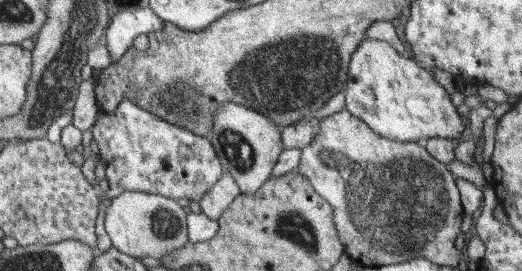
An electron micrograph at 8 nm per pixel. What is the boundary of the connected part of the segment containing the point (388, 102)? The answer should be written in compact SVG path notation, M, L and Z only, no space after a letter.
M366 37L360 47L352 55L347 81L346 104L344 109L351 115L364 120L374 132L387 139L400 141L424 142L427 138L443 137L457 142L457 137L463 133L465 125L451 103L451 95L433 81L431 73L409 57L402 56L399 51L389 46L389 43L379 39Z

